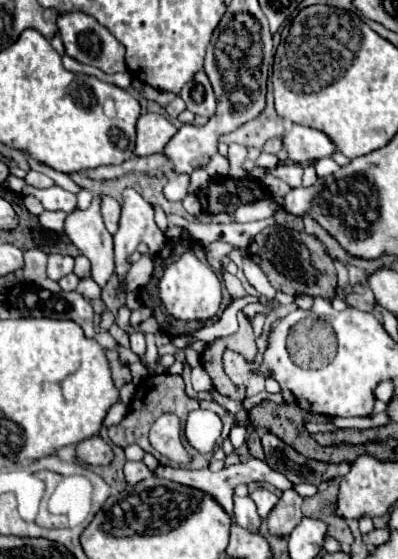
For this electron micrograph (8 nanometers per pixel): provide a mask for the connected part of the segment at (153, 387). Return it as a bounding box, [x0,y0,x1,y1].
[108,373,234,465]

